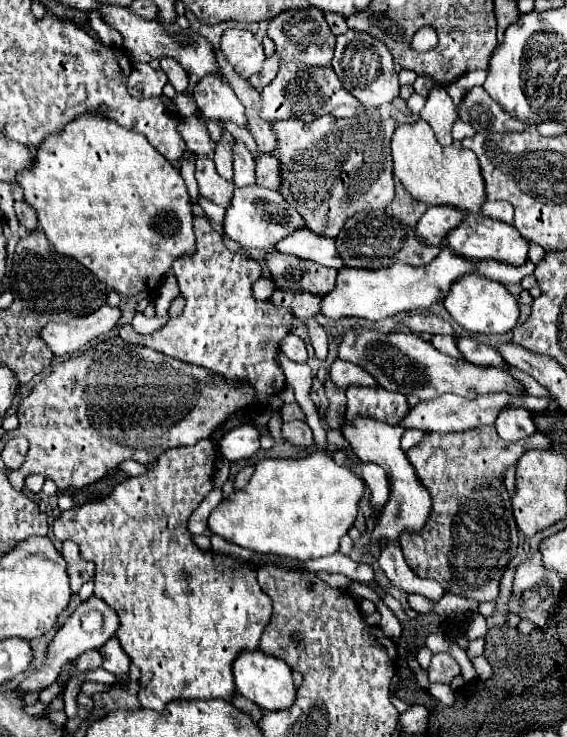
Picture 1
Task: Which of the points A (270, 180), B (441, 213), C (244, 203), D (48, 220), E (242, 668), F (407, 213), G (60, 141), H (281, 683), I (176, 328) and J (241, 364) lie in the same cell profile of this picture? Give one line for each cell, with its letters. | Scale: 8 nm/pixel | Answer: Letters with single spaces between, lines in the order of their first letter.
A
B
C
D G
E H
F
I J

